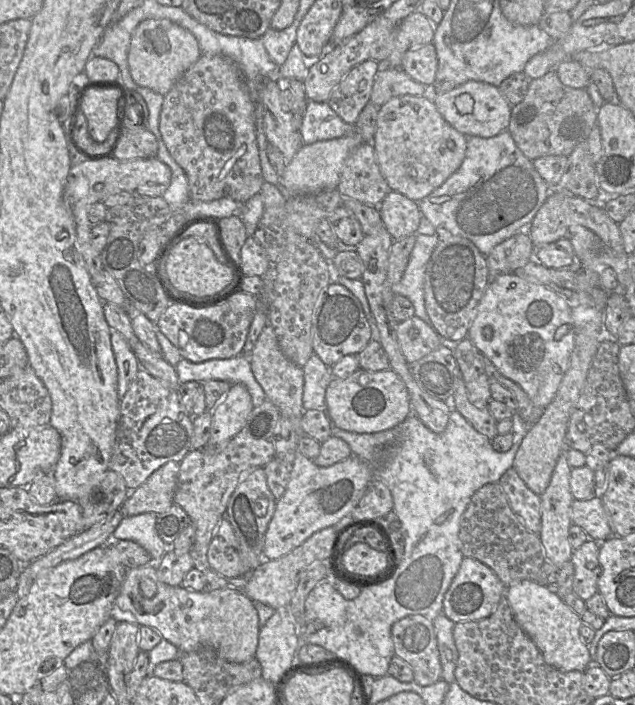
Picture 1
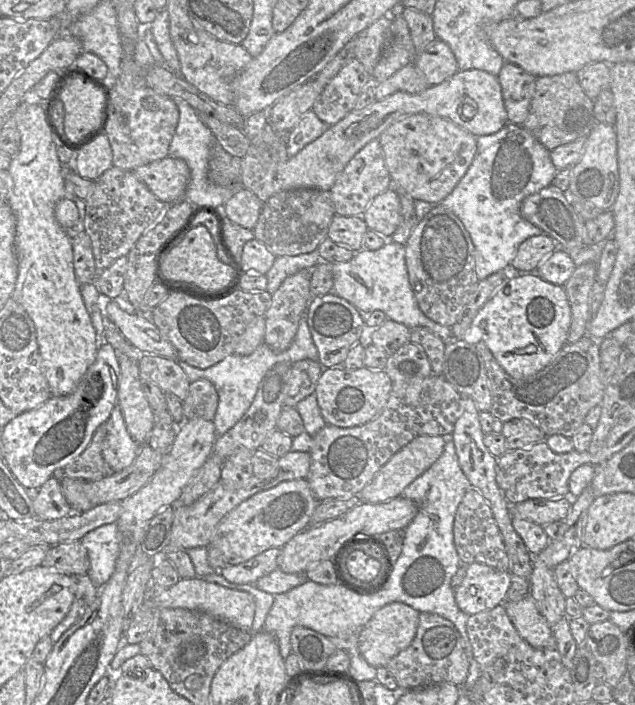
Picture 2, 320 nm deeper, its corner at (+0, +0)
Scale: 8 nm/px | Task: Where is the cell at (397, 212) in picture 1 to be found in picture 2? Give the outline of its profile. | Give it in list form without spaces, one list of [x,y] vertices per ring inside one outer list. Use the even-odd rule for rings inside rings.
[[[390,187],[370,202],[362,217],[368,229],[389,240],[399,225],[400,213],[399,193]]]

